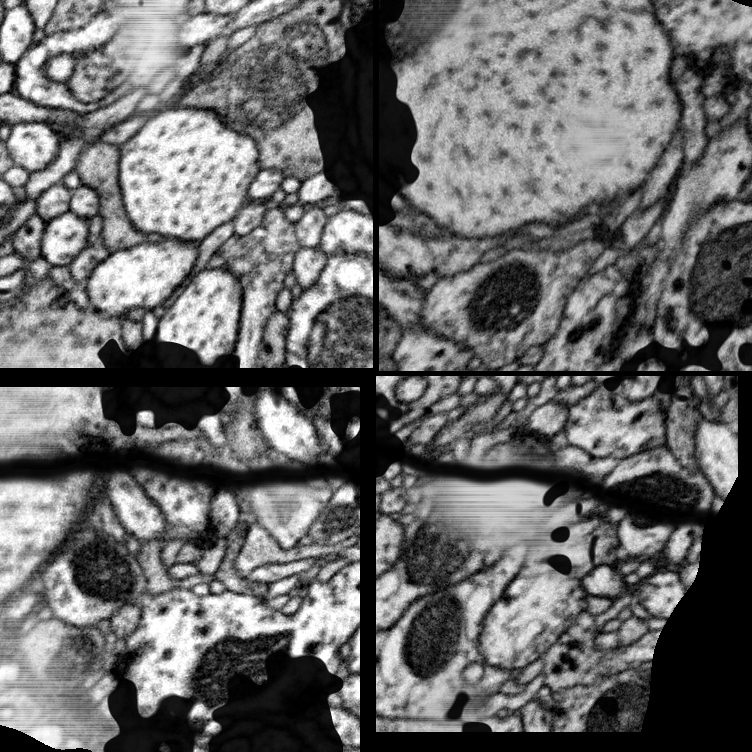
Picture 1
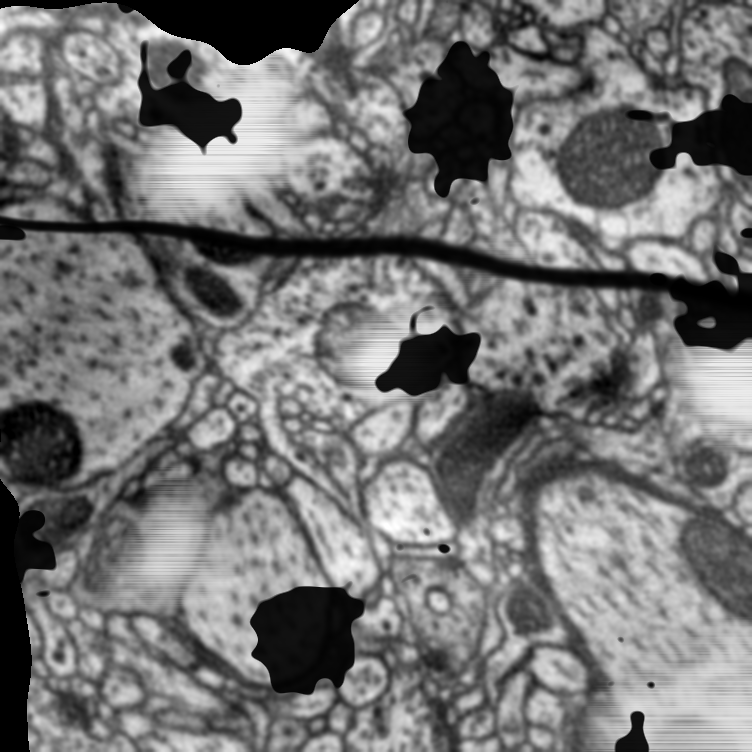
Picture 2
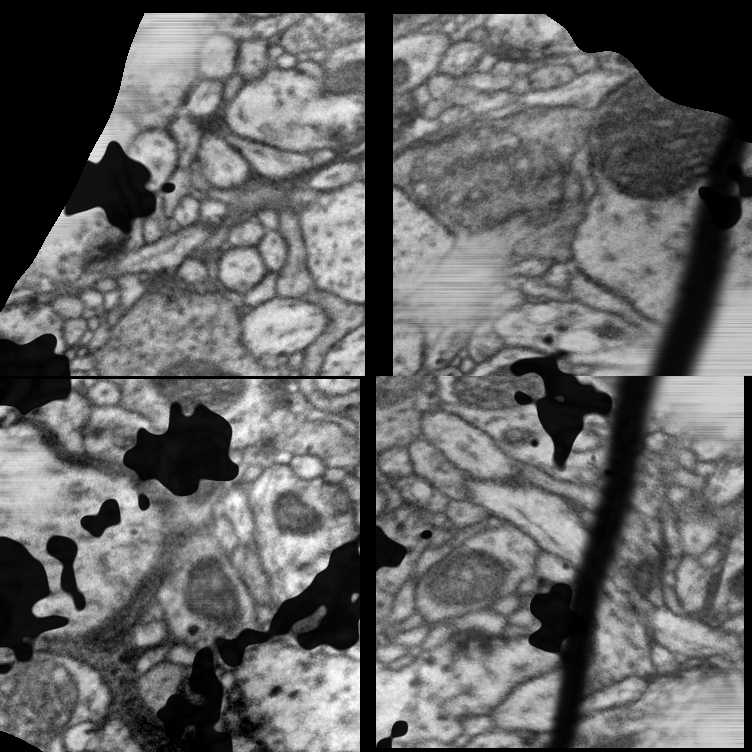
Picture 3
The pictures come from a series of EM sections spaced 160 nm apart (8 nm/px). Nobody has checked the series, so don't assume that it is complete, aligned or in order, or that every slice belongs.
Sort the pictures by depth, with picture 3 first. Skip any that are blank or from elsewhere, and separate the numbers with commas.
3, 1, 2

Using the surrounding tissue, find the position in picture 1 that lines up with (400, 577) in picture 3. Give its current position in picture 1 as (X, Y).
(271, 536)

